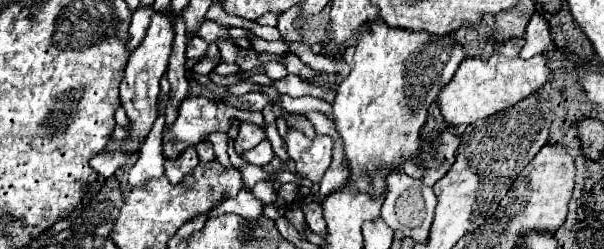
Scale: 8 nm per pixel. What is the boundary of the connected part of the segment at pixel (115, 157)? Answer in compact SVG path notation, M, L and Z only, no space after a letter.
M121 150L115 152L101 152L99 156L91 158L91 166L95 168L95 172L99 172L103 178L111 178L121 166L125 166L125 162L129 162L131 154L121 156Z

